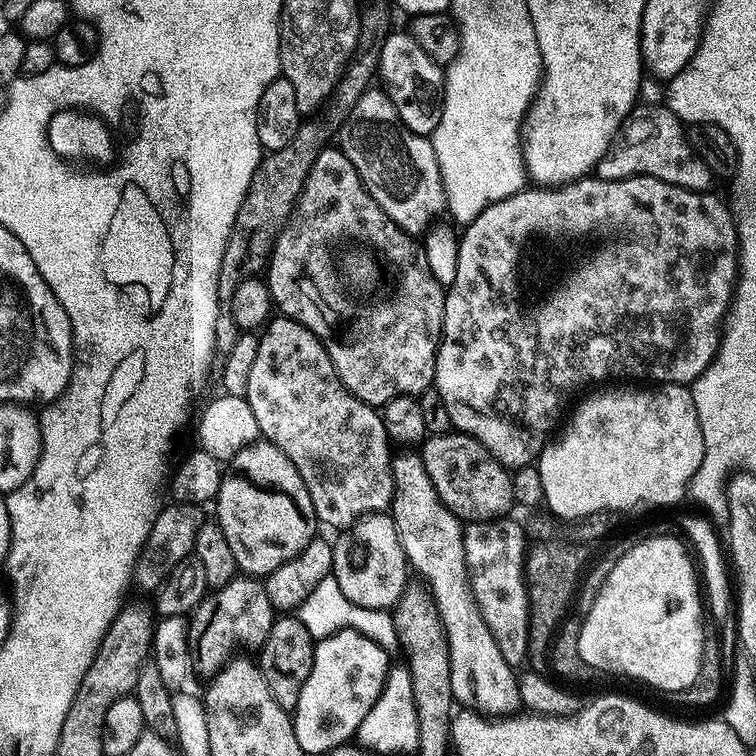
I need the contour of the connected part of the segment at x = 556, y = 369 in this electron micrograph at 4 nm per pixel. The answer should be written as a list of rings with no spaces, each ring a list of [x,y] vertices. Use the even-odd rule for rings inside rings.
[[[631,176],[625,180],[602,180],[599,178],[585,178],[583,180],[573,180],[570,184],[563,186],[534,186],[529,190],[521,190],[513,196],[507,196],[504,200],[499,200],[497,204],[492,204],[474,222],[470,222],[463,229],[459,237],[459,248],[457,250],[457,273],[451,285],[446,288],[444,297],[444,330],[440,338],[440,349],[436,352],[436,378],[434,390],[442,398],[446,406],[446,414],[450,414],[450,422],[455,431],[463,432],[464,435],[476,440],[481,446],[496,459],[503,468],[515,470],[517,468],[527,468],[539,457],[540,451],[548,443],[553,435],[552,427],[556,424],[556,419],[560,416],[560,411],[564,408],[564,399],[575,394],[579,388],[587,386],[591,380],[596,380],[599,376],[629,376],[629,381],[640,382],[645,376],[645,381],[659,382],[660,384],[682,384],[691,385],[693,381],[710,366],[716,356],[717,348],[720,345],[721,329],[724,317],[728,312],[728,306],[732,303],[732,294],[736,282],[738,271],[738,241],[736,238],[736,226],[734,217],[729,205],[724,204],[713,194],[702,192],[692,192],[688,188],[679,188],[673,184],[662,182],[653,176]]]

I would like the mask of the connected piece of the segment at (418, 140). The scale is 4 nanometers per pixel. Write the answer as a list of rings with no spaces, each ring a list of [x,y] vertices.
[[[383,87],[367,88],[362,98],[354,102],[340,125],[338,147],[358,170],[360,181],[374,202],[410,235],[419,237],[426,233],[432,214],[445,209],[444,187],[431,139],[414,134],[404,125]]]

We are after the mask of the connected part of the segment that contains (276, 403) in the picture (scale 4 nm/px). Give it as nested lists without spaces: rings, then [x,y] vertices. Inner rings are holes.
[[[276,314],[264,325],[259,337],[258,354],[254,361],[254,367],[250,369],[250,386],[246,399],[249,402],[250,409],[254,412],[254,417],[257,418],[260,436],[267,440],[269,444],[278,446],[278,450],[282,450],[282,454],[286,454],[286,458],[290,458],[290,462],[296,464],[298,474],[310,494],[310,502],[316,511],[317,521],[321,525],[329,524],[330,527],[336,528],[335,530],[343,530],[353,521],[359,520],[361,516],[366,516],[370,512],[385,511],[392,503],[392,459],[394,456],[392,452],[388,453],[390,441],[385,434],[383,415],[373,405],[358,399],[344,385],[342,378],[338,378],[338,370],[334,370],[334,362],[330,362],[330,354],[326,354],[320,339],[314,334],[310,334],[310,330],[306,330],[306,326],[294,322],[289,316]]]

